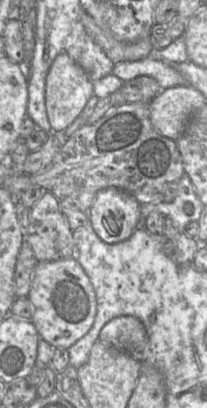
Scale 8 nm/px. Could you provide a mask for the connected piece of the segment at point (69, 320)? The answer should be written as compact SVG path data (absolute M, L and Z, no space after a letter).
M73 257L39 261L32 276L28 298L34 305L32 322L39 337L54 349L69 349L89 332L94 323L97 312L95 292L87 274Z

